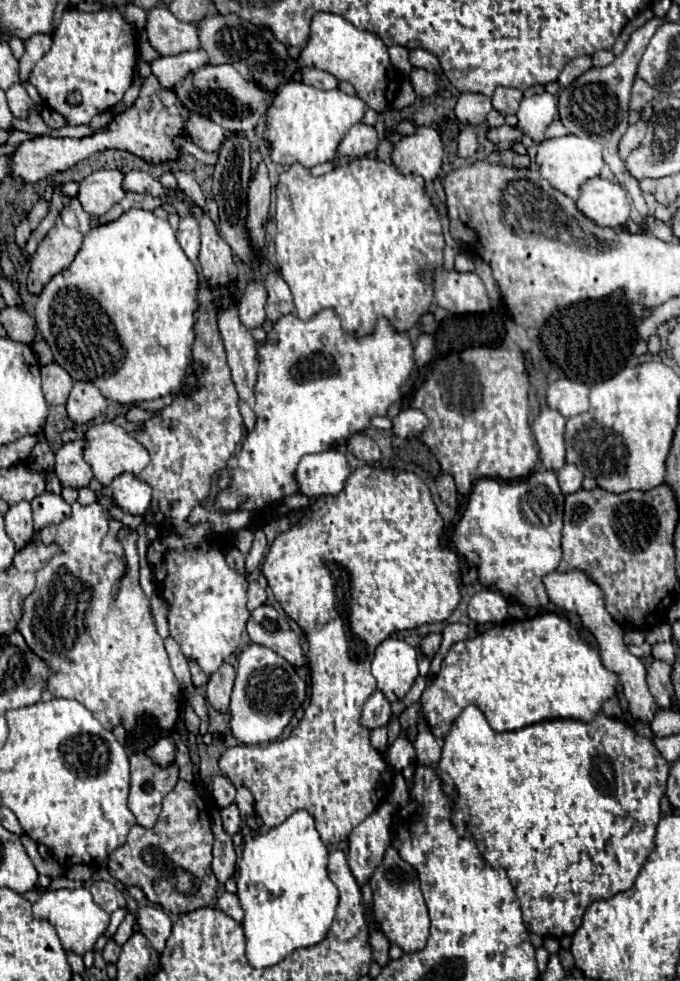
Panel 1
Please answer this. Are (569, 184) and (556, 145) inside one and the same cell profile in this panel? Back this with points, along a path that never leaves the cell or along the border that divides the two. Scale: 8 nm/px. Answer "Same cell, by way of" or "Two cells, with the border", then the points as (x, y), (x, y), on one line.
Same cell, by way of (565, 165)

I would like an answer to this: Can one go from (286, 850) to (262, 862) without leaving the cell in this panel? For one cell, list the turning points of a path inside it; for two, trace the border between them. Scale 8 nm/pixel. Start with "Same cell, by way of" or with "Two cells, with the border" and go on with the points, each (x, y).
Same cell, by way of (274, 858)

